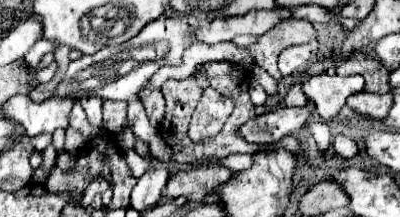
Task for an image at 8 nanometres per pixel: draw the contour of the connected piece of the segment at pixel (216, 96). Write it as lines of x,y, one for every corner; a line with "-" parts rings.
199,70
195,78
203,90
203,96
193,112
189,124
189,138
193,142
205,142
221,132
223,124
227,122
233,110
233,102
225,100
217,90
207,86
207,74
203,74
203,70

